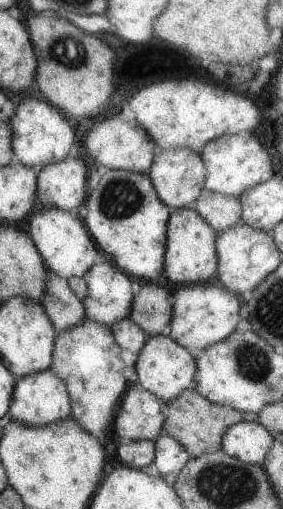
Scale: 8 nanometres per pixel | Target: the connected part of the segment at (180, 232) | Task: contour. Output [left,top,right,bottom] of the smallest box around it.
[163,208,217,286]

